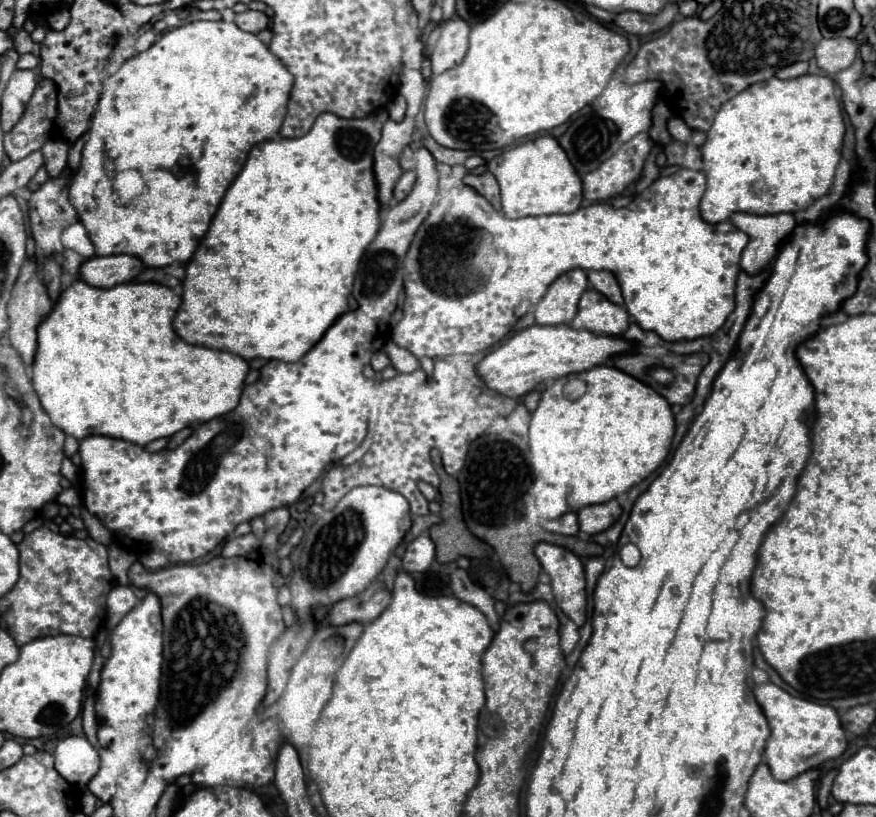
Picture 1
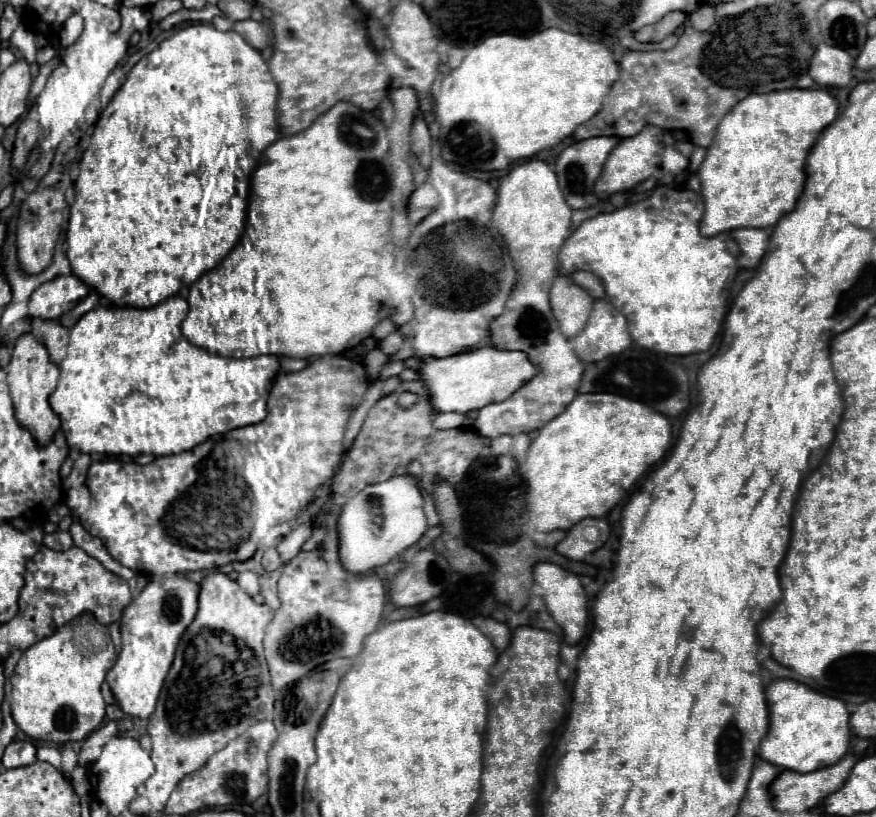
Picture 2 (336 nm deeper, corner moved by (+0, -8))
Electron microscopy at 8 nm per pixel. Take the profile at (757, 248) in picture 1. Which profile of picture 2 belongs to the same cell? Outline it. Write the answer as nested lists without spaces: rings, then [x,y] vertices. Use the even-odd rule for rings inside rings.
[[[735,229],[731,235],[739,243],[741,259],[745,259],[741,267],[757,269],[767,251],[767,243],[769,243],[767,231],[765,229]]]

